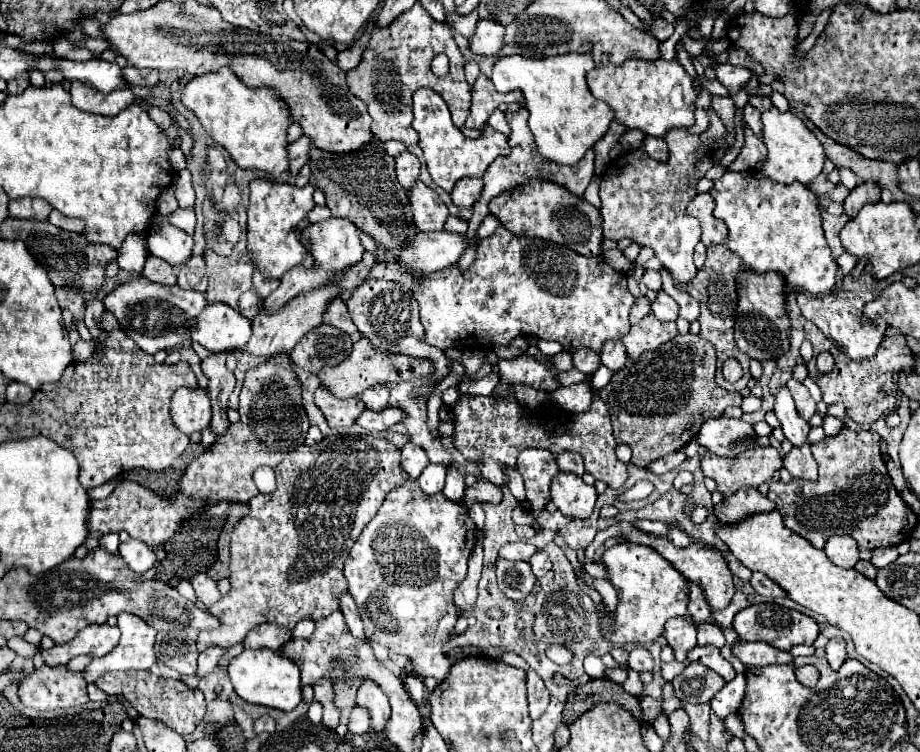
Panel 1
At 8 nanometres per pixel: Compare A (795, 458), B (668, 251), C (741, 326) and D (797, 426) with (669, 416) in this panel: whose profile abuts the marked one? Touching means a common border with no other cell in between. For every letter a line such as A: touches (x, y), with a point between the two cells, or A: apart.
A: apart
B: apart
C: apart
D: apart

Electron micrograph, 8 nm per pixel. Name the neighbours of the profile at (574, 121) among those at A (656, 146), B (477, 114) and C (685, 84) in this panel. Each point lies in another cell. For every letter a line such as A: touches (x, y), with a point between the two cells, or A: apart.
A: apart
B: touches (496, 88)
C: touches (595, 97)

